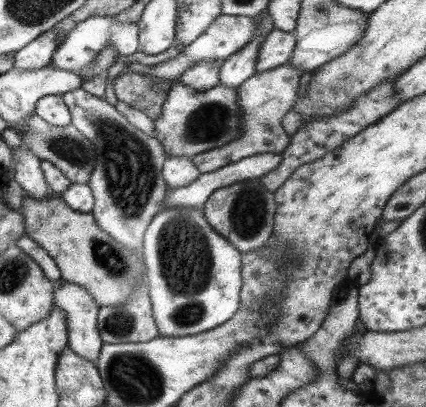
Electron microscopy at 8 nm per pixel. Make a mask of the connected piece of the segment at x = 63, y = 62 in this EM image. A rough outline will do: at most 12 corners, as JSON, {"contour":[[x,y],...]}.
{"contour":[[91,16],[51,54],[50,65],[77,77],[106,44],[137,52],[137,23]]}

